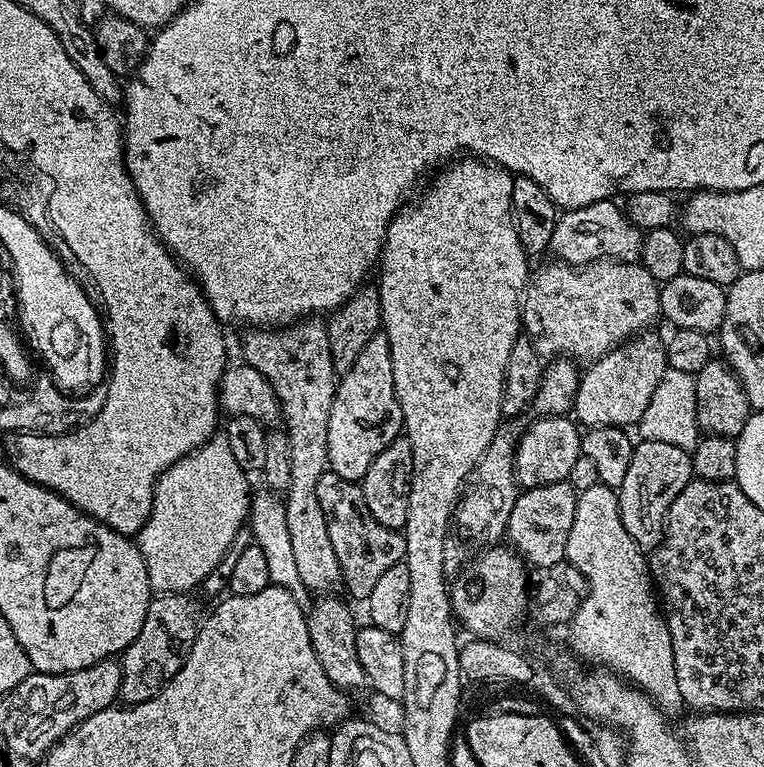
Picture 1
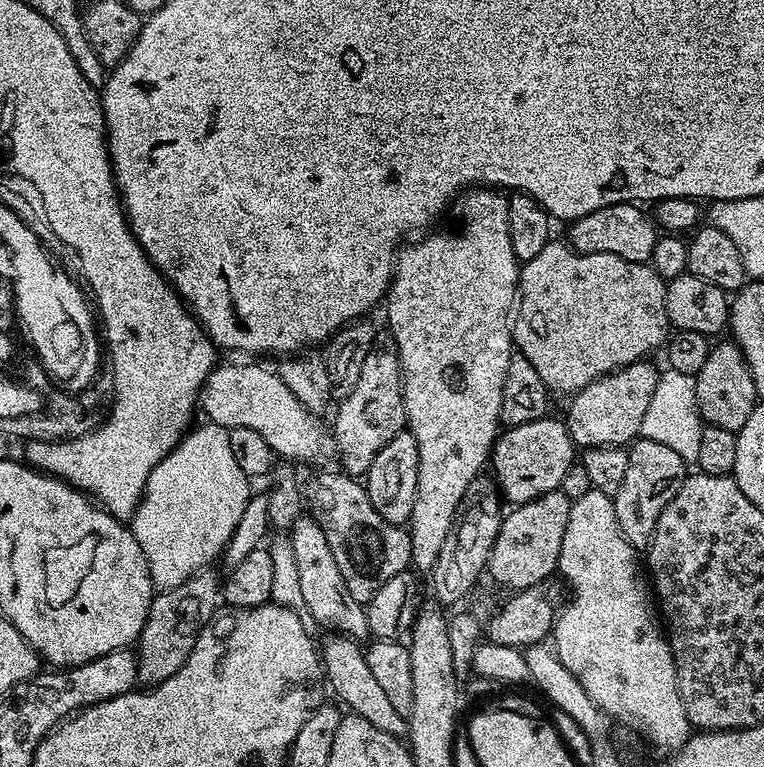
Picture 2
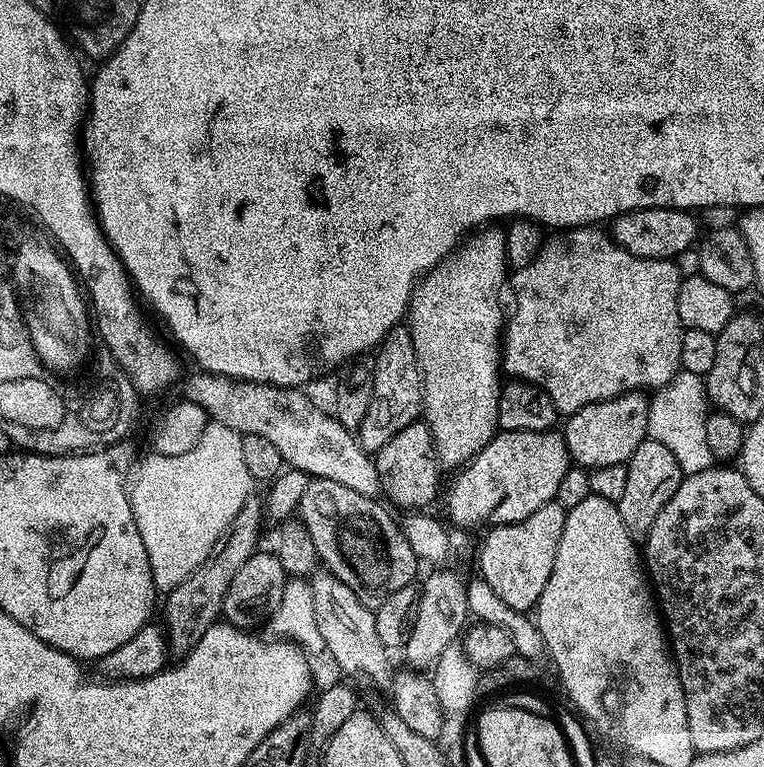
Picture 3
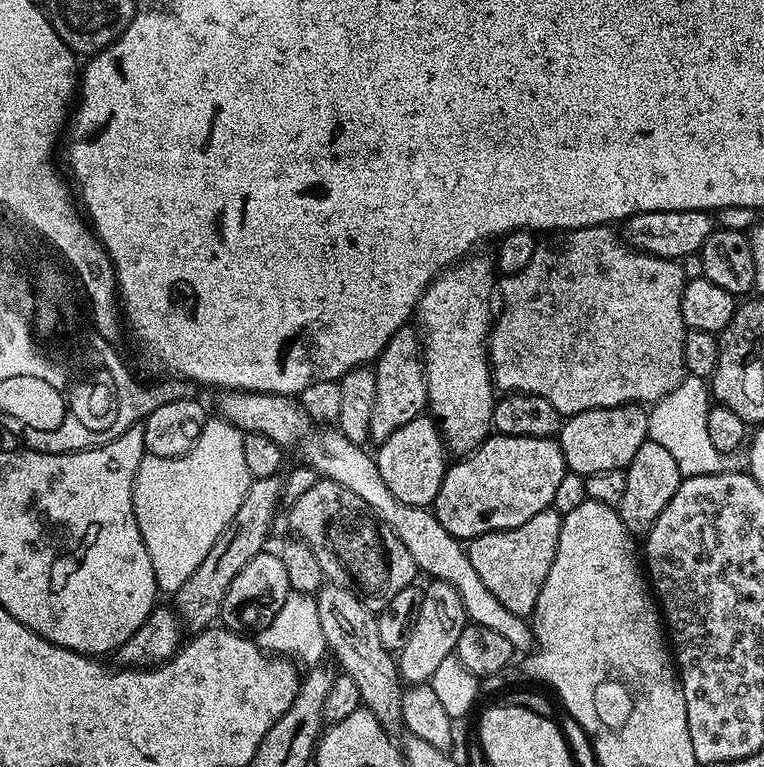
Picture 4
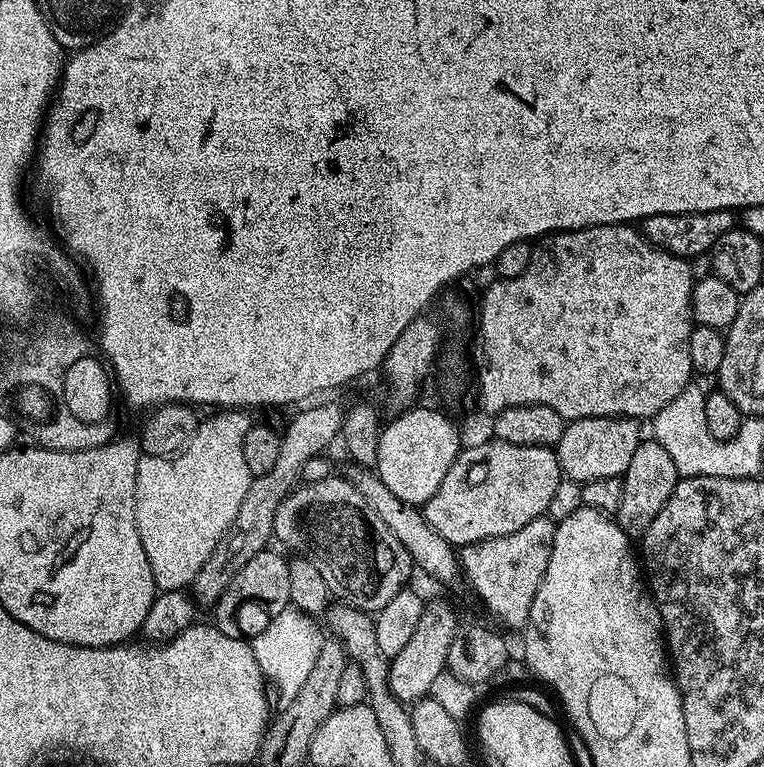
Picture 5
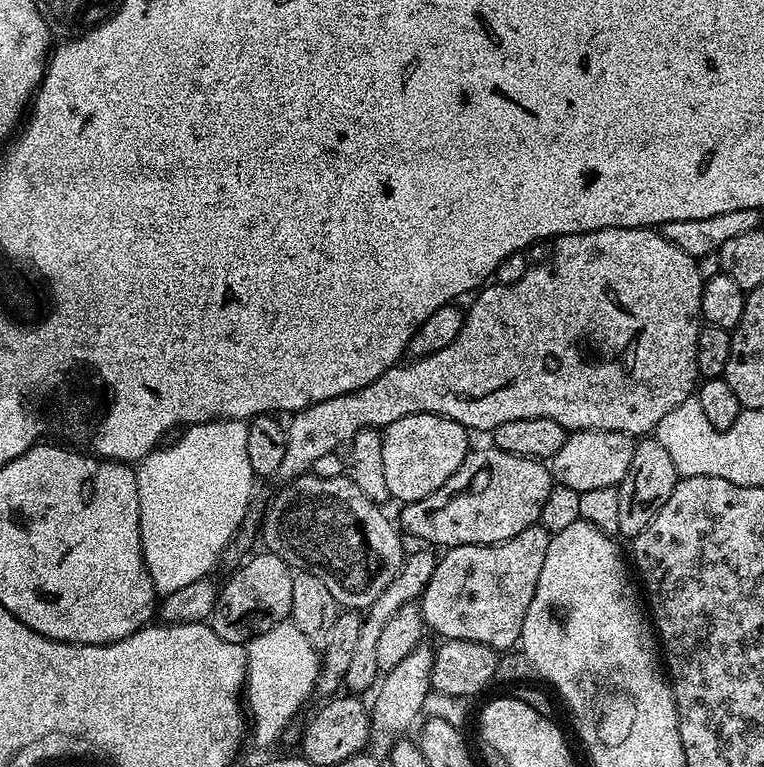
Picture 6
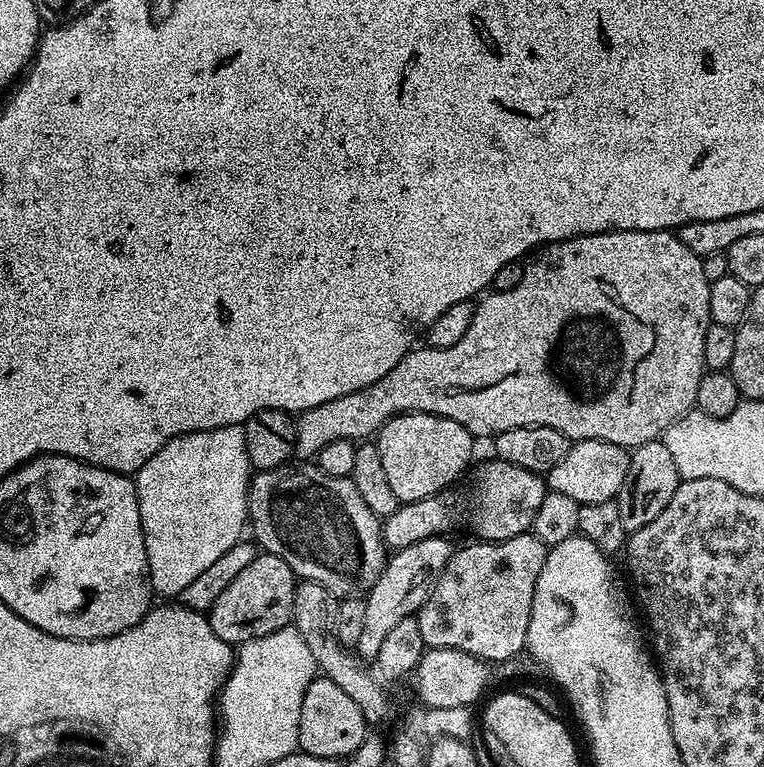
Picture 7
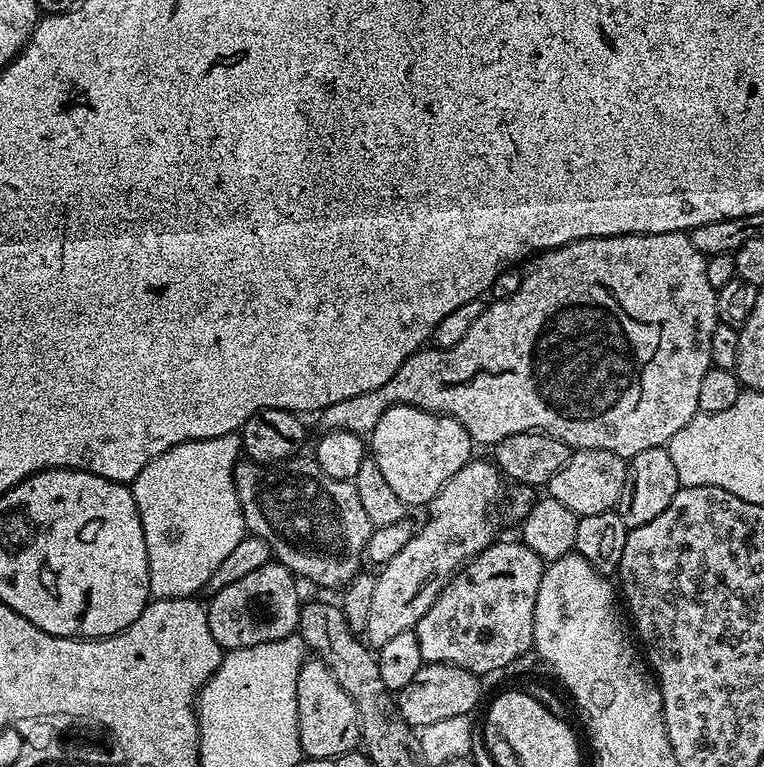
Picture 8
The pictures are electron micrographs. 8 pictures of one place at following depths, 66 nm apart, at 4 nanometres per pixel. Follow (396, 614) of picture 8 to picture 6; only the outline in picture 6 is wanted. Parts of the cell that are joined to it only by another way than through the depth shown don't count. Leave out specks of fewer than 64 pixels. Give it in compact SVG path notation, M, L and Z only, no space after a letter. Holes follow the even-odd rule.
M424 550L428 552L416 552L405 555L404 565L400 567L400 572L394 578L394 582L390 582L390 586L386 586L386 590L382 590L382 594L378 594L378 598L363 613L360 621L360 633L358 634L358 647L354 649L354 659L351 660L350 666L344 675L343 687L352 694L364 694L368 687L375 685L378 680L378 669L376 666L376 651L378 650L378 638L382 635L382 626L386 626L386 622L390 622L390 617L402 607L404 604L410 604L419 601L424 595L424 588L430 582L430 578L436 569L436 561L438 559L435 551Z

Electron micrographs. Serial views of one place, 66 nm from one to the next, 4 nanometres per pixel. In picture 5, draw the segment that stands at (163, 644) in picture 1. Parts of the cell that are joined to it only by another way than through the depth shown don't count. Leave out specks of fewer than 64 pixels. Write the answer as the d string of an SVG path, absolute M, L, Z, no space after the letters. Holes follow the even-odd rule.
M316 404L304 406L300 413L288 424L288 429L283 429L278 446L278 458L274 461L274 467L266 474L255 477L251 481L248 493L242 500L238 514L230 522L229 528L217 542L216 548L205 565L198 570L198 574L190 585L190 595L197 605L215 606L218 598L222 598L222 590L230 586L230 578L254 558L254 554L265 551L269 547L268 540L273 539L274 514L278 506L294 491L300 480L300 471L310 458L321 455L332 443L337 443L344 427L345 409L336 404Z

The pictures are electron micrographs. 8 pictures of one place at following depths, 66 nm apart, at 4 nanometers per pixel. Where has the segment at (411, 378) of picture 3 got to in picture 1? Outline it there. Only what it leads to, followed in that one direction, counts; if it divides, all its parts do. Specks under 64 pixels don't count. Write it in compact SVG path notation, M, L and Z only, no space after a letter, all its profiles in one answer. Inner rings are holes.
M382 334L370 338L366 342L362 354L354 358L354 366L339 377L334 394L334 402L330 406L330 426L326 426L326 450L328 451L328 466L338 478L359 482L364 479L366 470L370 470L370 462L390 446L401 435L404 427L402 406L394 390L394 362L390 358L390 342Z

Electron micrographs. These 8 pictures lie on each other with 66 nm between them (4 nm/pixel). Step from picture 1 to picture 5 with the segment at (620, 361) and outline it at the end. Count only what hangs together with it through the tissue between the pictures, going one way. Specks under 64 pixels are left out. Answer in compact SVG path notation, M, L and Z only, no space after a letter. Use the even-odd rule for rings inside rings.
M591 416L567 421L562 438L554 449L561 473L581 486L586 482L594 482L594 478L623 477L630 461L634 459L634 450L638 450L640 445L640 428L641 425L631 418L614 416Z

